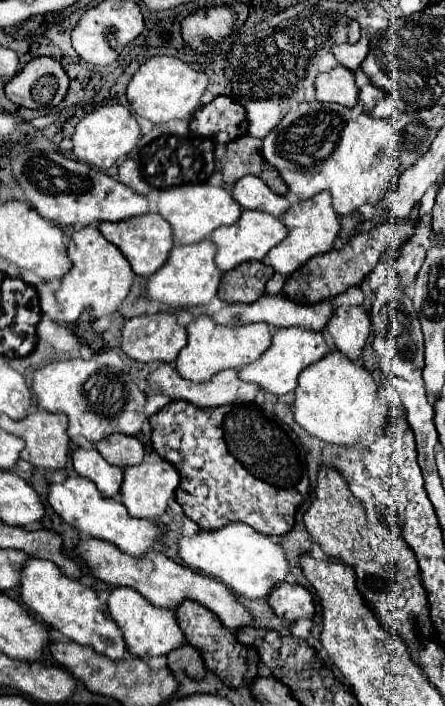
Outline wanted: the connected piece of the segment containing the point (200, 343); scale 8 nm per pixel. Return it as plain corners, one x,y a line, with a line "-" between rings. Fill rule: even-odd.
196,315
188,325
188,345
180,351
176,359
178,373
188,381
208,381
214,373
224,369
240,369
260,357
270,347
272,335
266,323
248,323
248,325
218,325
210,315

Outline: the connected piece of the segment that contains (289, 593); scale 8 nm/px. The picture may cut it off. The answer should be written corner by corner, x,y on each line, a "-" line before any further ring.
284,581
284,585
276,585
276,589
272,589
272,593
268,595
268,605
278,617
290,621
314,615
314,599
310,591
298,583

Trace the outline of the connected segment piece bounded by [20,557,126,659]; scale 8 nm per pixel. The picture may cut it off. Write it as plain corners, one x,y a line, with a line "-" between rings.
30,557
24,563
20,573
20,599
32,613
42,617
42,621
48,627
60,631
62,635
76,641
78,645
92,647
96,653
106,655
110,659
124,657
126,645
122,633
112,621
112,617
108,617
110,613
106,605
98,601
98,595
90,587
62,575
62,571
52,561

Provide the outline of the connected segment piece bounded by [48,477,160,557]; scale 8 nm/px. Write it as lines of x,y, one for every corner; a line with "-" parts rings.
68,477
64,483
50,483
48,485
48,505
54,509
54,513
64,523
78,529
78,533
82,537
96,537
96,539
110,541
116,547
120,547
124,553
134,555
134,557
150,551
150,547
156,545
158,535
160,535
160,529
156,527
154,521
130,517
128,511
124,509
124,505
120,505
120,501
104,497
96,489
96,485
84,477

